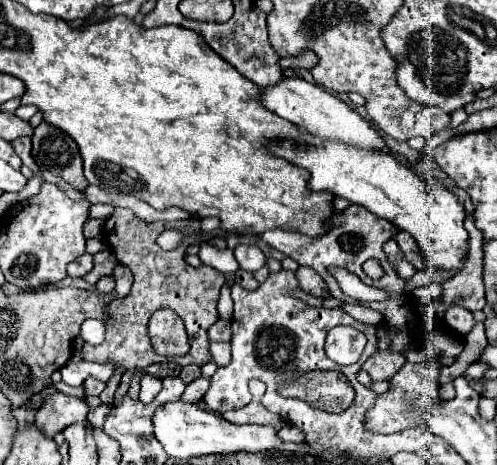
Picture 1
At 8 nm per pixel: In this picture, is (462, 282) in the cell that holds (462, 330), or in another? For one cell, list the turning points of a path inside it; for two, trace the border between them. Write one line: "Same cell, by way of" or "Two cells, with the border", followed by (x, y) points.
Two cells, with the border (441, 323), (445, 317), (446, 311), (454, 306), (462, 307), (463, 309), (469, 310), (472, 313)

